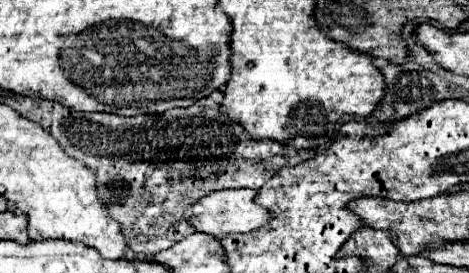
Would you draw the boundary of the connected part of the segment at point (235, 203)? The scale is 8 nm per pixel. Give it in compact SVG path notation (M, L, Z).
M231 188L231 190L217 190L211 192L209 196L201 198L193 206L185 210L185 220L197 230L211 234L215 238L223 238L227 234L237 234L237 232L251 232L261 226L267 226L273 220L273 214L265 208L261 208L255 202L257 192L251 188Z

